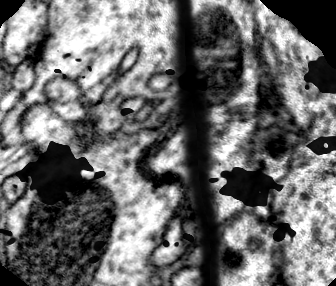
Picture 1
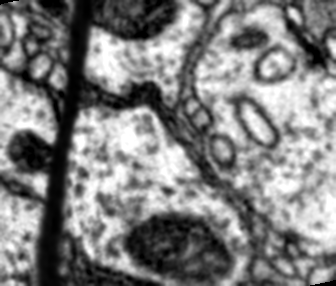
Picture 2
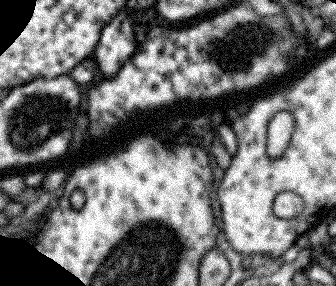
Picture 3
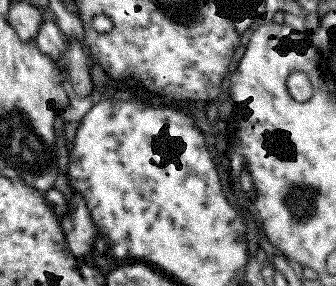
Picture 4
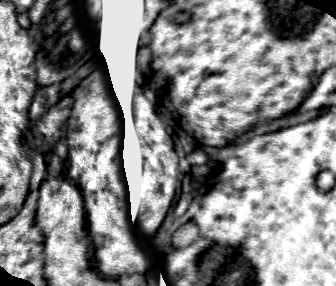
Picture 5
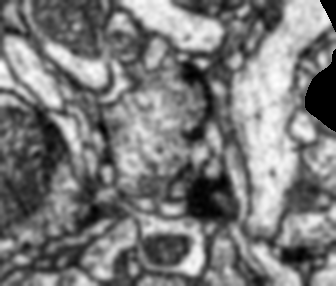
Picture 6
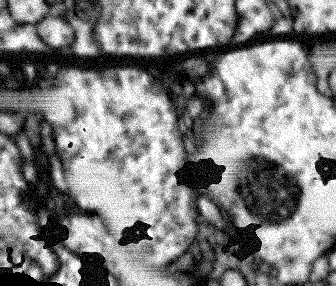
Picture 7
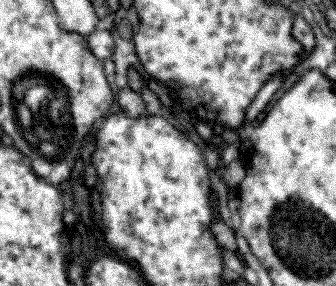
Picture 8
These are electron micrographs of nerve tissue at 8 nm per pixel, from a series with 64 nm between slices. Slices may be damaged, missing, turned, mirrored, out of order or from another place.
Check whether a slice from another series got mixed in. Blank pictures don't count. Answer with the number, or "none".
6

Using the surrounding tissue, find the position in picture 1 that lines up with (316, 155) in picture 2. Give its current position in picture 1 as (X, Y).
(132, 0)

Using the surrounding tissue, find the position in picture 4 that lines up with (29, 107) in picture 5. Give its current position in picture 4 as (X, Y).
(54, 213)

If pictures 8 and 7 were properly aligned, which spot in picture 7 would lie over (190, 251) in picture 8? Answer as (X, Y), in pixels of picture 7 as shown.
(154, 201)

